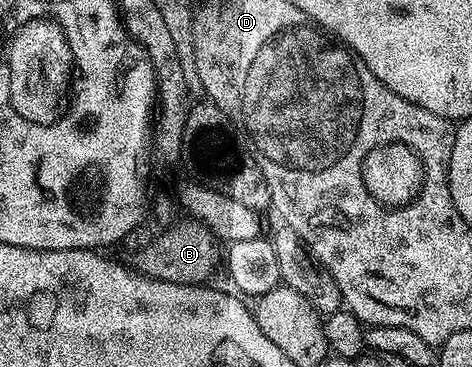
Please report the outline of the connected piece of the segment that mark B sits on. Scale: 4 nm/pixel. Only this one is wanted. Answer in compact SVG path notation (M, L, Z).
M195 221L177 222L176 226L161 230L146 249L135 252L130 263L139 274L148 279L161 279L171 283L204 285L209 282L216 267L218 240L208 228Z

